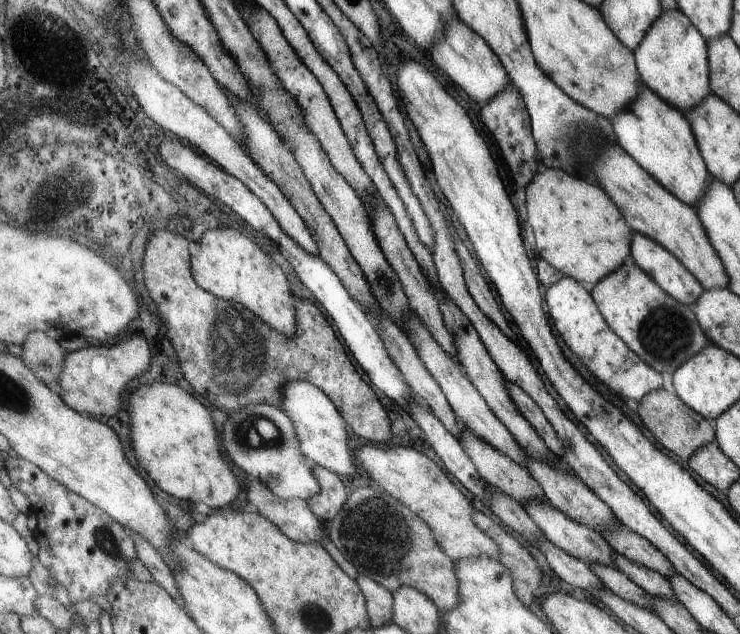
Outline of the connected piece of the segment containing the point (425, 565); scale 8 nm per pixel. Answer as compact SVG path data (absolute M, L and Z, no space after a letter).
M376 481L350 491L344 508L328 525L327 536L344 558L390 592L409 586L429 595L442 610L460 605L460 582L454 560L442 550L432 528Z

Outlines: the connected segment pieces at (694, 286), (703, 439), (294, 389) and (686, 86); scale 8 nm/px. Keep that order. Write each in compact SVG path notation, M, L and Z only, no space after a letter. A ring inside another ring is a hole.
M634 232L631 255L637 265L647 275L652 276L657 281L658 286L661 286L662 290L666 291L666 294L669 294L672 298L677 299L678 302L684 303L686 306L694 306L701 294L705 292L705 287L702 286L700 280L657 240L651 239L642 233Z
M664 388L653 390L642 400L634 404L645 427L652 432L656 440L678 455L684 462L693 456L702 445L716 440L716 429L712 428L709 419L689 407L679 395Z
M290 381L284 388L282 410L290 417L299 438L301 452L314 460L314 464L346 476L354 474L358 462L352 462L352 452L348 448L346 424L342 420L333 400L320 390L318 386L308 381Z
M663 10L633 53L643 84L684 114L712 93L709 85L708 42L682 11Z

